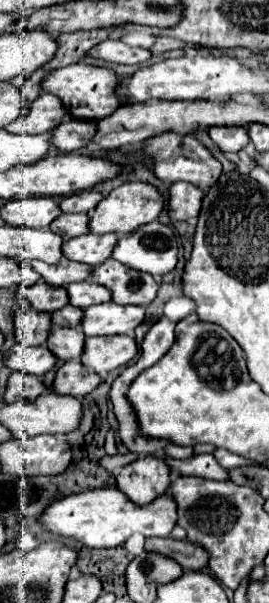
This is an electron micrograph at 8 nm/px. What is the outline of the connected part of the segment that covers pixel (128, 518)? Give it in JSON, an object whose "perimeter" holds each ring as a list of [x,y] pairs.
{"perimeter":[[[92,489],[76,495],[68,495],[54,501],[42,515],[42,525],[54,533],[82,541],[86,547],[118,547],[132,533],[142,533],[146,537],[166,537],[176,527],[176,499],[170,493],[156,497],[148,505],[136,505],[122,491],[114,489]]]}

